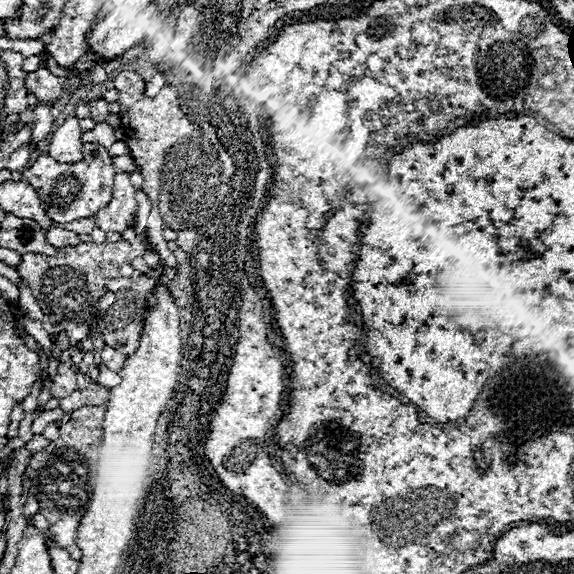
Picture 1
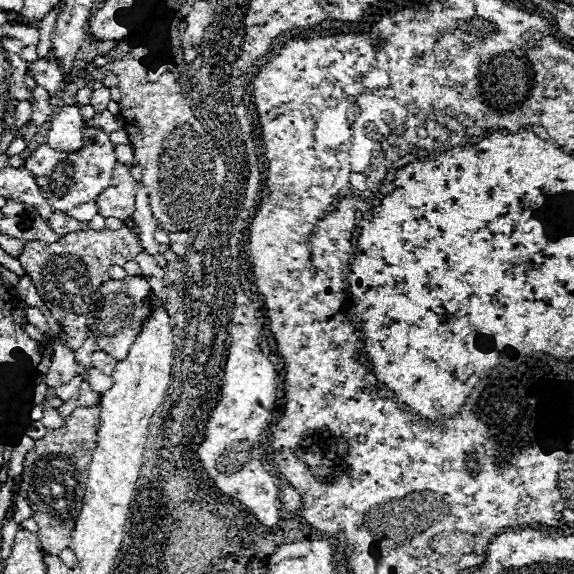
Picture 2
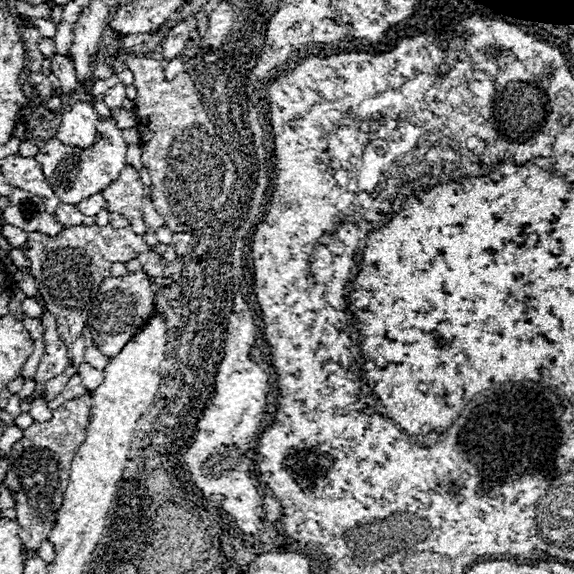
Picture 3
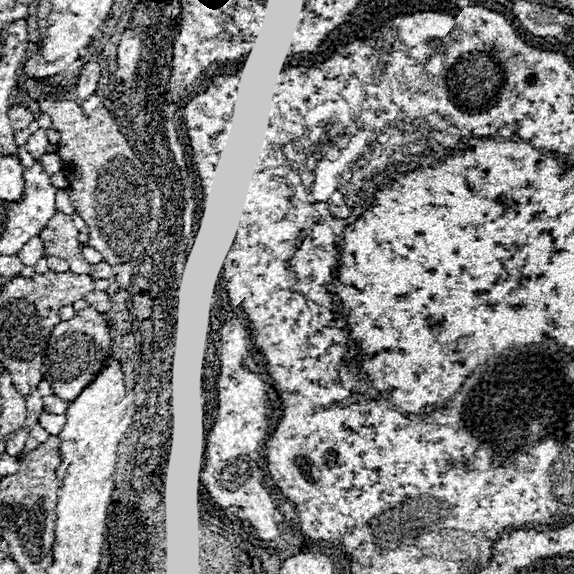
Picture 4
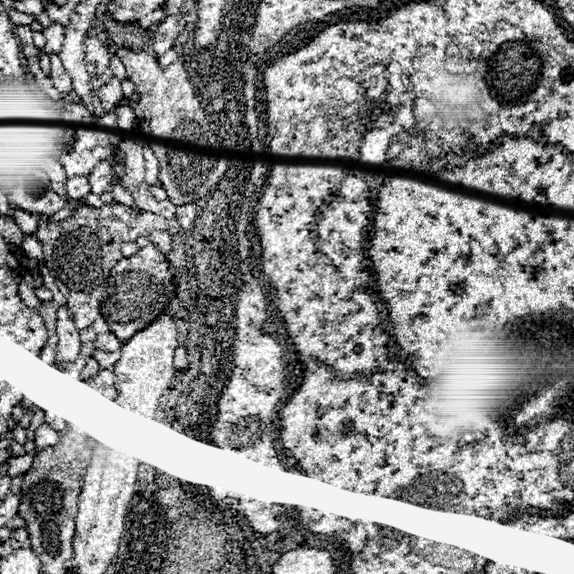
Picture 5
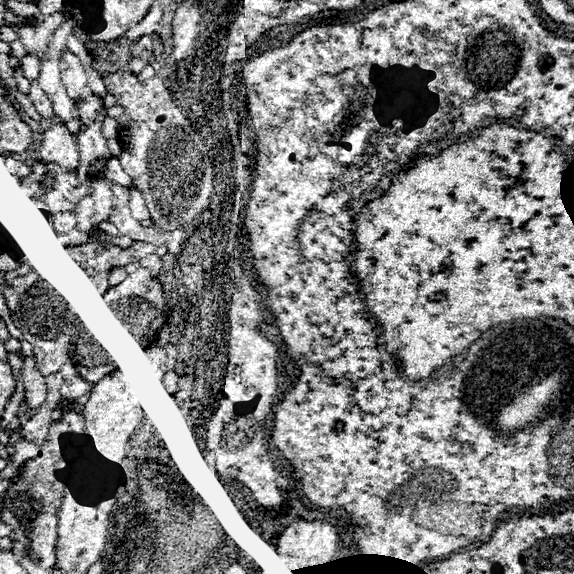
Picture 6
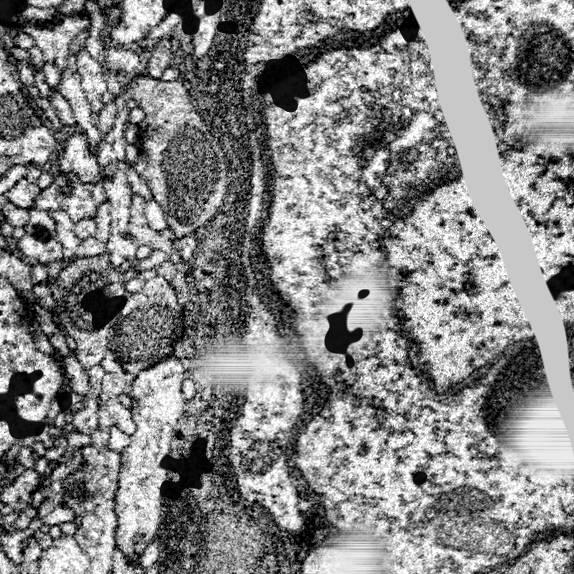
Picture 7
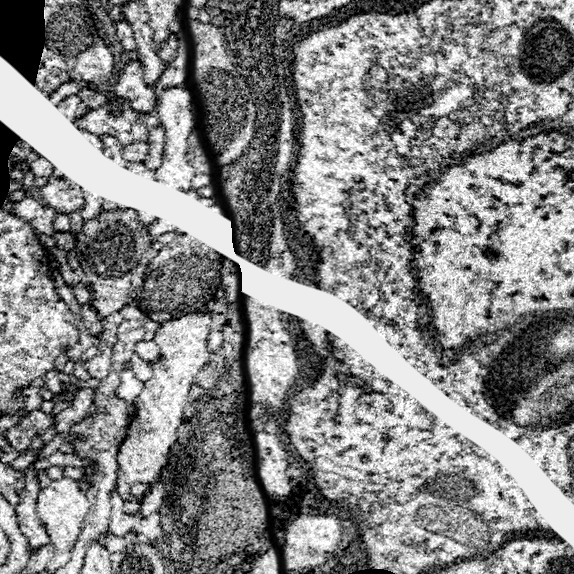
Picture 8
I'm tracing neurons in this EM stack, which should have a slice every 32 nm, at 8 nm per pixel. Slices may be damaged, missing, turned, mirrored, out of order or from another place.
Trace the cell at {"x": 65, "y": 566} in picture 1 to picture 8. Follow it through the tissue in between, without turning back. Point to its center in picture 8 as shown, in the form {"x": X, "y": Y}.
{"x": 96, "y": 573}

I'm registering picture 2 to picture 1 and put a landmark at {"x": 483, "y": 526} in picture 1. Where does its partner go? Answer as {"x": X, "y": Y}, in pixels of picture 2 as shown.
{"x": 474, "y": 530}

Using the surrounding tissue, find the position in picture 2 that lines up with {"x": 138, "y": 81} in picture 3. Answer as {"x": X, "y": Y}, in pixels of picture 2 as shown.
{"x": 123, "y": 83}

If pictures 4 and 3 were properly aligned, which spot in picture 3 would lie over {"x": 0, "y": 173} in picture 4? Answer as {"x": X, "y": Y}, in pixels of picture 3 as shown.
{"x": 75, "y": 121}

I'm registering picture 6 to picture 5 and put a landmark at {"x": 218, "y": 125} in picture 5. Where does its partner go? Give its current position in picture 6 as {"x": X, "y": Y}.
{"x": 199, "y": 129}

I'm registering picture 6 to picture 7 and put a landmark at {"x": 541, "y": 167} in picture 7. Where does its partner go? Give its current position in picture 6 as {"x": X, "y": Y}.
{"x": 490, "y": 164}

